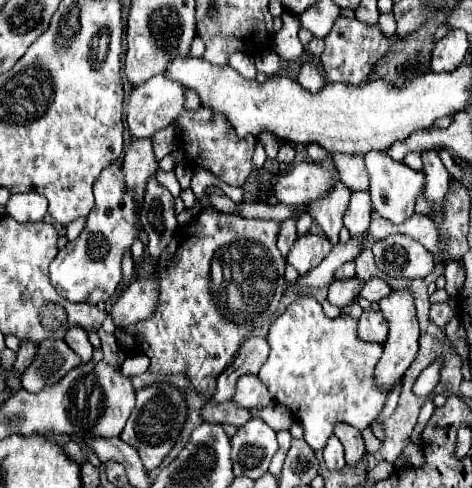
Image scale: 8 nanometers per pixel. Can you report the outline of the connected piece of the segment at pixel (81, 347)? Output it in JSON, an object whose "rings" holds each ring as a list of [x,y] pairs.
{"rings":[[[71,328],[71,330],[67,330],[65,342],[81,358],[81,362],[89,362],[93,358],[93,346],[91,346],[91,342],[87,338],[87,332],[83,328]]]}

